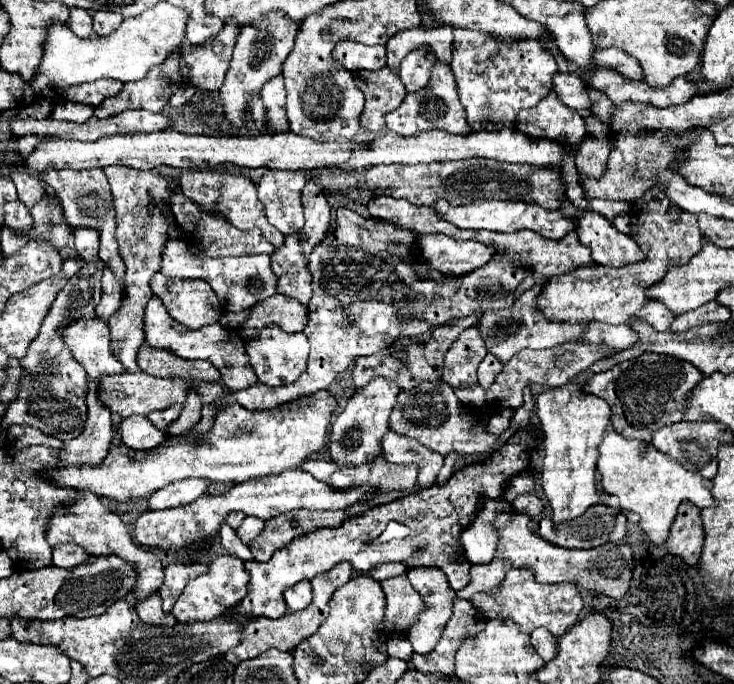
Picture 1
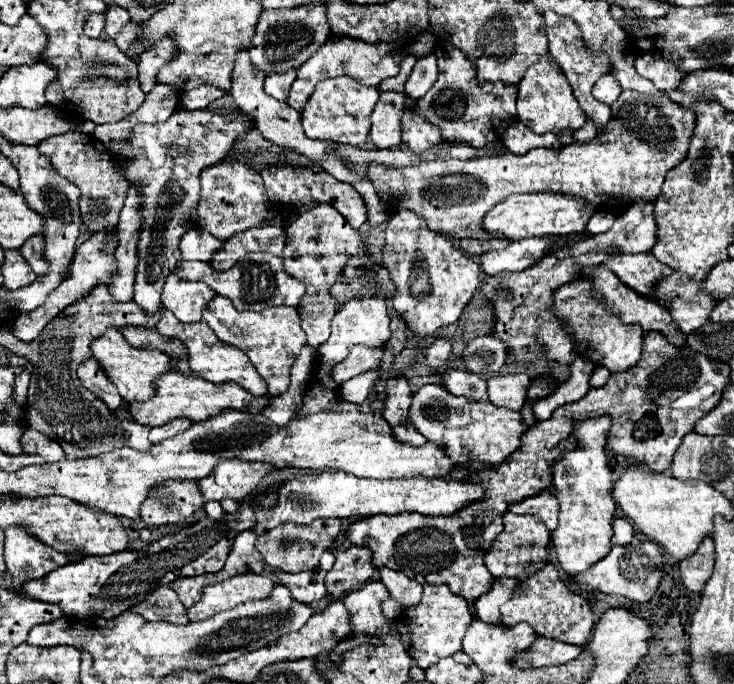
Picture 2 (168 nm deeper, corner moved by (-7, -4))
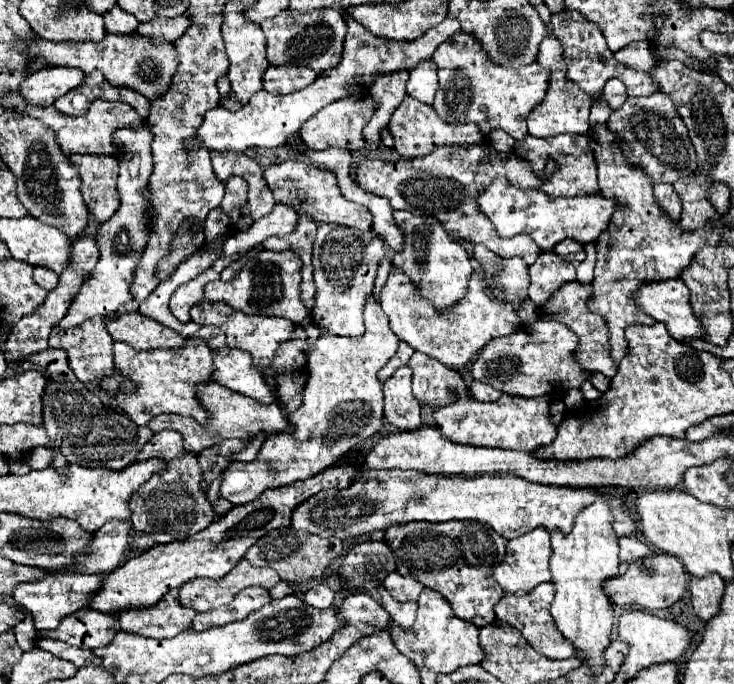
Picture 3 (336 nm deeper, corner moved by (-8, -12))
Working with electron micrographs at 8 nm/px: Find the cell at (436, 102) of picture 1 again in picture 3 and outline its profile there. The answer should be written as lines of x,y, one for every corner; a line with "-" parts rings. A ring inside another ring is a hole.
456,32
450,40
442,42
432,60
440,78
432,108
442,120
448,124
474,124
486,138
492,130
504,130
516,140
522,140
528,134
526,116
546,94
548,76
544,68
538,68
536,62
518,70
498,68
490,62
480,44
462,32

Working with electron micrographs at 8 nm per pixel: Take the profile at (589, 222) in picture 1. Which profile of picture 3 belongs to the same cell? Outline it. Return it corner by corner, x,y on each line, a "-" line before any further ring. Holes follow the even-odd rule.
680,278
644,282
634,292
634,302
654,320
666,324
670,336
678,342
702,338
702,326
690,308
690,292

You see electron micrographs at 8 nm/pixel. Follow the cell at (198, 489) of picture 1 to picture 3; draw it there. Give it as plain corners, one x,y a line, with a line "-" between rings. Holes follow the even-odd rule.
370,294
364,304
364,334
358,338
348,336
334,336
334,334
322,334
308,354
308,384
302,394
302,404
288,416
292,424
292,432
274,432
266,438
266,448
272,448
272,460
254,460
254,462
230,462
230,466
222,472
222,484
220,484
220,498
238,504
248,504
256,500
264,490
278,488
278,484
292,484
296,480
306,480
322,472
324,468
332,466
338,458
342,458
352,446
366,440
368,436
376,434
382,428
382,384
378,382
376,374
378,370
396,354
398,350
398,336
390,330
386,314
382,312
380,302

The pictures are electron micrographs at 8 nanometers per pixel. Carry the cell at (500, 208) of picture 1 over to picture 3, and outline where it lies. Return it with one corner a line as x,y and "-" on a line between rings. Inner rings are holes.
498,178
496,184
480,194
480,210
488,214
500,238
528,234
540,246
540,250
552,250
554,244
566,238
574,238
582,244
596,240
608,228
614,212
614,200
604,196
550,198
542,190
518,190
504,178

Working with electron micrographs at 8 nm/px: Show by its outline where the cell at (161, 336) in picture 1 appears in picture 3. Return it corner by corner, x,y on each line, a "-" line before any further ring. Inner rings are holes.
202,326
200,334
194,336
194,340
204,340
212,348
214,356
214,372
210,376
212,382
242,392
244,396
250,396
260,404
274,402
274,398
270,396
270,388
266,388
266,382
258,376
258,372
254,372
250,356
246,356
246,352
226,348
224,334
216,336
216,332
218,332
216,328

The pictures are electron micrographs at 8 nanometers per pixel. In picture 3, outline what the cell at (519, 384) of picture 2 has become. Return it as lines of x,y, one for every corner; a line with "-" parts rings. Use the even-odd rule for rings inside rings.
476,380
470,384
470,394
472,394
472,398
476,398
480,402
494,402
494,400
498,400
502,396
502,392
490,388
488,384
476,382

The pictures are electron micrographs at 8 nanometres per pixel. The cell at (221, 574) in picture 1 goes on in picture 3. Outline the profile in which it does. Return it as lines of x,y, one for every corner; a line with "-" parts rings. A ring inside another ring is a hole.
258,586
244,588
230,604
216,608
216,610
210,610
210,612
196,614
196,618
192,620
192,628
202,632
206,628
214,628
214,626
222,626
222,624
242,620
250,612
262,608
268,602
270,602
270,594
268,594
266,588
258,588

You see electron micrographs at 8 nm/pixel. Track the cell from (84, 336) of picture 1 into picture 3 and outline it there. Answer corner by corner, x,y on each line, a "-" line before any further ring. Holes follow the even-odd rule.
186,340
182,348
158,352
142,352
142,350
136,352
128,344
114,342
114,364
120,376
134,384
134,390
130,394
120,390
116,394
116,402
136,424
146,426
148,420
166,412
192,416
200,424
206,424
206,412
202,412
202,406
196,402
194,396
194,384
208,382
210,372
214,370
212,352
206,346
206,342

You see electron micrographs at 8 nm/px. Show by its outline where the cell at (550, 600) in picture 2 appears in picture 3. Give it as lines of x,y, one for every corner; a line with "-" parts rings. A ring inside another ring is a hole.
544,582
540,586
536,586
530,592
516,592
516,594
504,594
502,600
496,604
496,620
516,628
522,632
522,636
534,646
536,652
544,652
548,658
572,658
578,654
578,650
574,648
574,644
562,636
562,632
558,630
552,614
550,614
550,604
554,600
554,582

